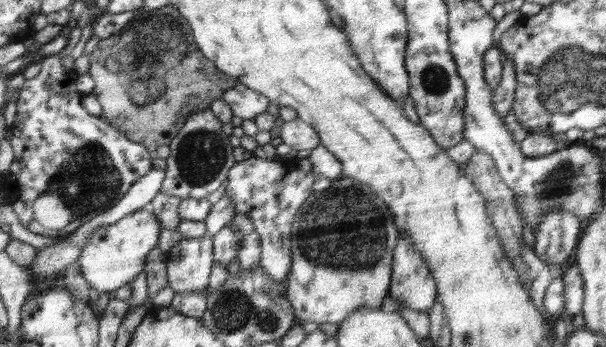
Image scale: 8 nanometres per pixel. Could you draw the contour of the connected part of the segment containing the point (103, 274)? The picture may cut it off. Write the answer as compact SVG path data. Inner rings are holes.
M150 207L136 209L112 224L98 227L82 245L77 266L93 289L107 293L118 290L131 284L144 270L146 258L157 246L162 229Z

